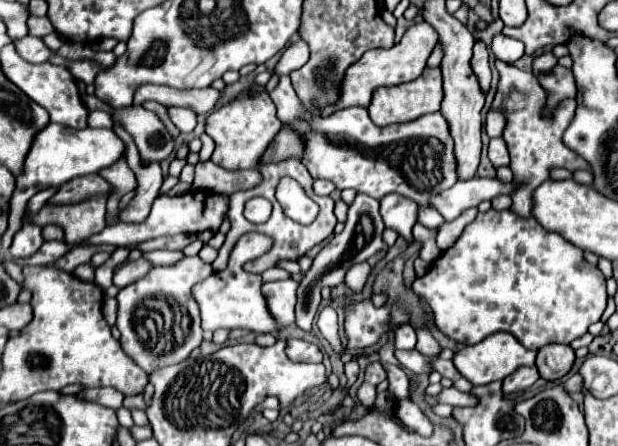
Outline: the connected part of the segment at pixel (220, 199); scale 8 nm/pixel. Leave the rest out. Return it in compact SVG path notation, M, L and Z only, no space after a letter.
M191 191L185 193L181 197L165 197L159 195L153 201L151 213L143 223L117 223L113 227L105 227L101 233L93 235L91 239L85 241L85 245L101 245L101 243L109 243L109 245L135 245L135 243L143 243L155 237L163 237L163 235L177 235L177 233L185 233L185 235L193 235L193 233L201 233L201 231L211 231L217 233L225 213L229 209L229 195L225 193L213 193L213 191Z

